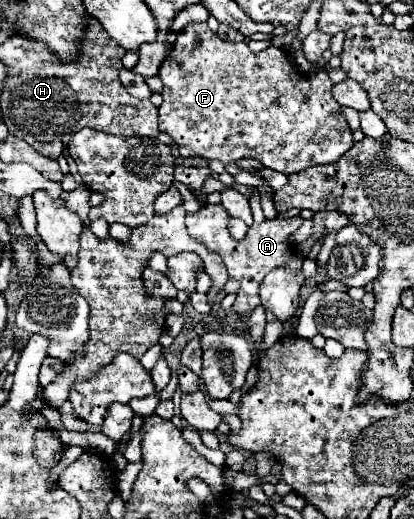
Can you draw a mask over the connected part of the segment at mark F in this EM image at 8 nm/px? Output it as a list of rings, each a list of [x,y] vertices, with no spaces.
[[[189,23],[177,35],[171,55],[159,69],[159,79],[163,81],[159,129],[173,137],[181,157],[201,155],[225,165],[249,157],[257,159],[263,167],[291,175],[319,163],[333,163],[353,145],[353,131],[341,105],[331,97],[333,83],[327,71],[321,69],[315,77],[307,79],[293,65],[289,53],[273,45],[253,53],[245,41],[231,43],[221,39],[207,23]]]

